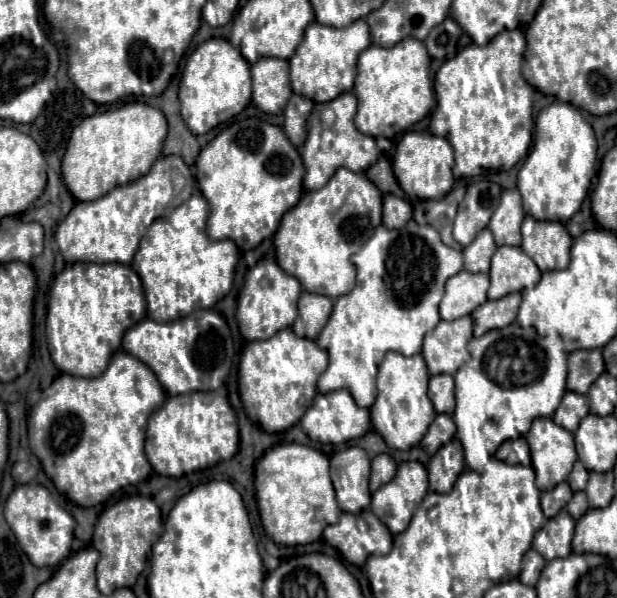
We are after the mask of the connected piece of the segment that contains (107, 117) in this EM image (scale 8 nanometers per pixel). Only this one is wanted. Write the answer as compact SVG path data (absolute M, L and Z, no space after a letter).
M129 103L115 111L91 115L87 119L83 119L71 133L71 139L69 139L65 157L63 157L63 165L61 165L63 181L77 201L95 201L95 199L107 195L115 187L127 185L127 183L143 177L143 173L147 173L151 169L151 165L155 163L155 159L161 155L165 137L167 137L167 119L159 109L153 109L149 105Z

